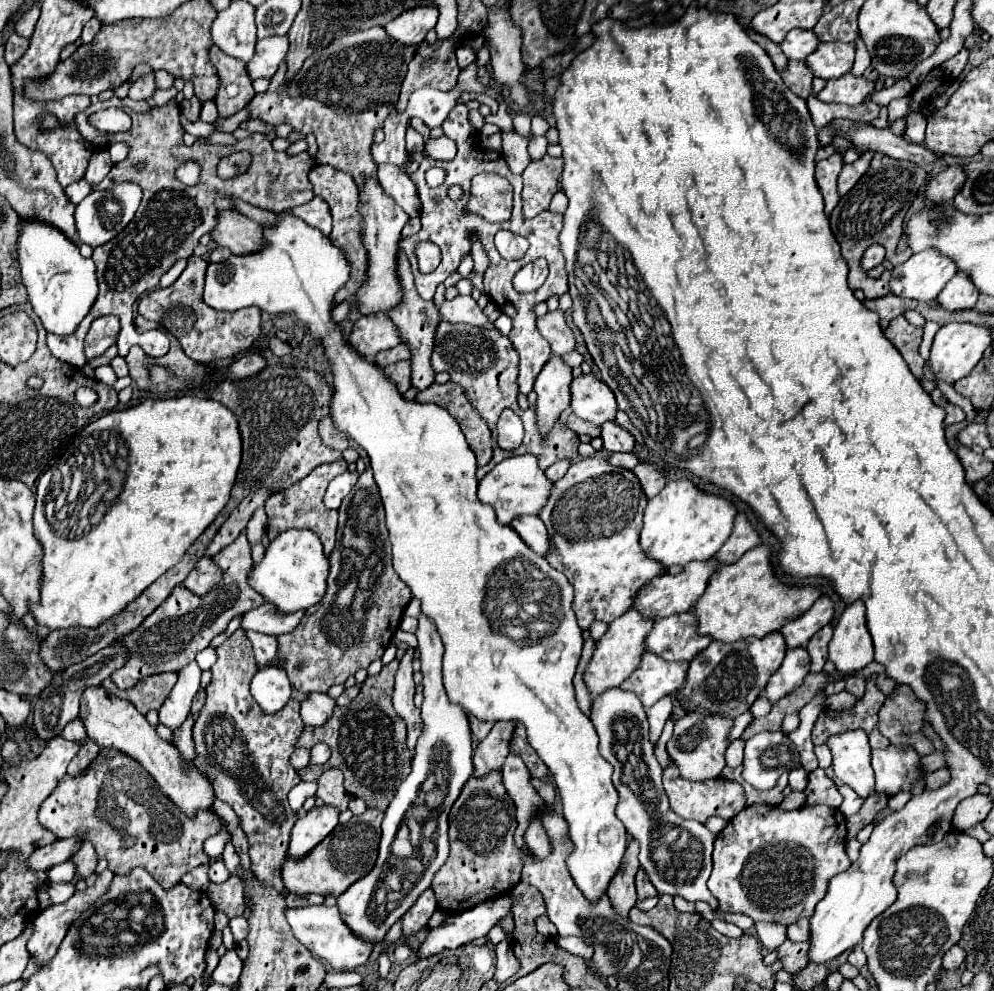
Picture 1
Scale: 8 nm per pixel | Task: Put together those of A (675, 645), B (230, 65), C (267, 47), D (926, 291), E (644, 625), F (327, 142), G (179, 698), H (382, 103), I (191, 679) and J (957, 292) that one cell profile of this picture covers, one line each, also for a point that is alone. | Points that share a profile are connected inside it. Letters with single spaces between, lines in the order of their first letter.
A
B
C
D
E
F H
G I
J

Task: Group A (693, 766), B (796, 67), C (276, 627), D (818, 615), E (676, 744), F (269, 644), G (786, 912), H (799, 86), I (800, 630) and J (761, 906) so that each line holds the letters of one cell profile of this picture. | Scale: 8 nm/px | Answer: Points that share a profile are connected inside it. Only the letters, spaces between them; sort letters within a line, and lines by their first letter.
A E
B H
C
D I
F
G J

